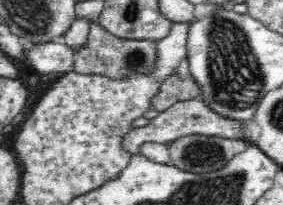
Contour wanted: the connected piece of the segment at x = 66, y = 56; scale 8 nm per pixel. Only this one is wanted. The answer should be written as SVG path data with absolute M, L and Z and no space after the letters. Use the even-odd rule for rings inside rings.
M62 41L31 45L27 51L27 63L38 73L65 74L74 69L77 52Z

